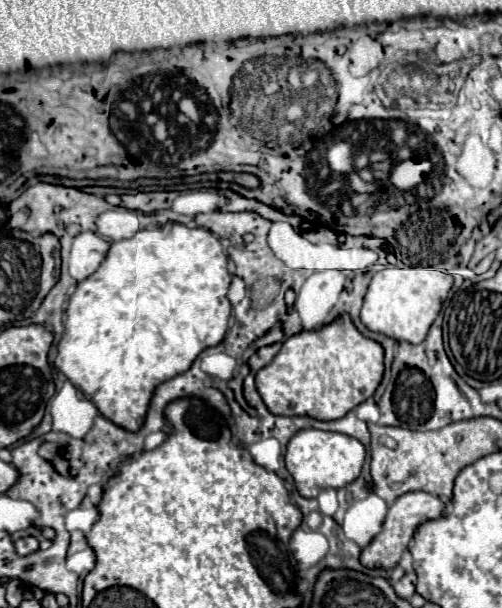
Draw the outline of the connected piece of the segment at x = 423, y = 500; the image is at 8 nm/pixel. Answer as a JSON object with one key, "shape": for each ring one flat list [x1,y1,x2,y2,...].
{"shape":[[407,492,403,496,399,496,393,506,389,508,387,512,387,518,383,522,383,530,379,536,373,538,373,542,361,552,361,564,369,570,375,570,375,568,383,568,383,570,391,570,399,564,401,560,401,554,409,548,409,542,415,534,415,530,427,522,427,520,435,520,435,518,441,518,445,514,445,504,437,498,437,496,431,496,427,492]]}

